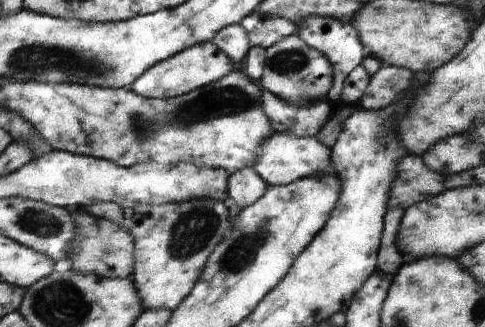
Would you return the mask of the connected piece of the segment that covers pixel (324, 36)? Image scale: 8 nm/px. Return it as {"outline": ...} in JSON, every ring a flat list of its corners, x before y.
{"outline":[[308,16,301,20,295,20,292,25,295,25,295,28,298,30,296,35,308,47,320,52,332,64,335,82,333,83,332,91,329,91,327,97,333,107,340,106,345,79,347,79,349,73,355,67,358,67,366,57,365,48,360,43,357,31,350,24,342,23,339,18,331,18,330,16]]}

